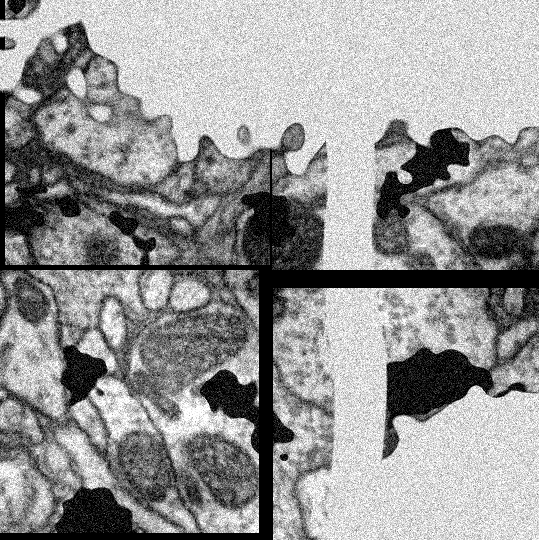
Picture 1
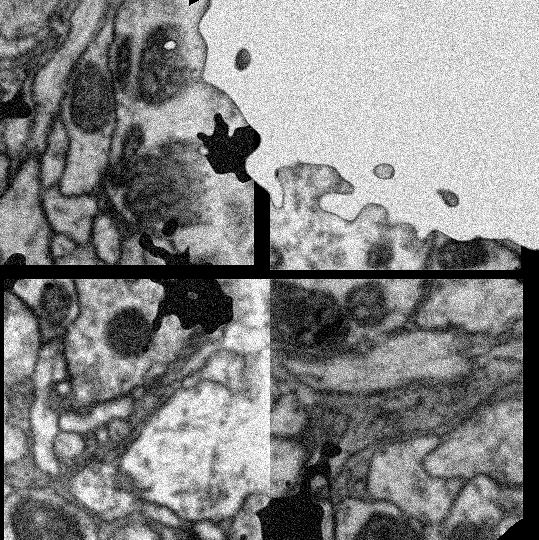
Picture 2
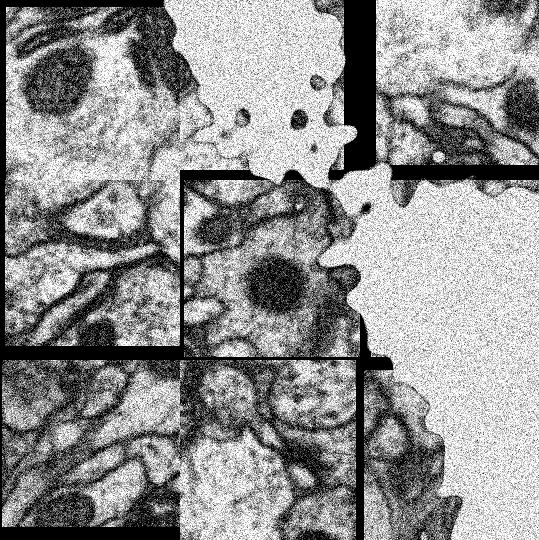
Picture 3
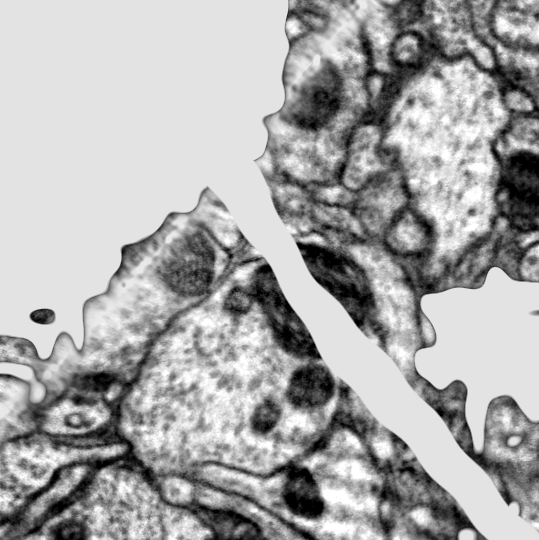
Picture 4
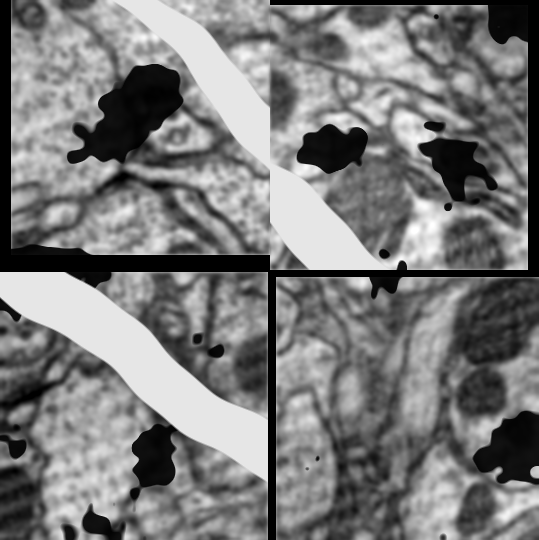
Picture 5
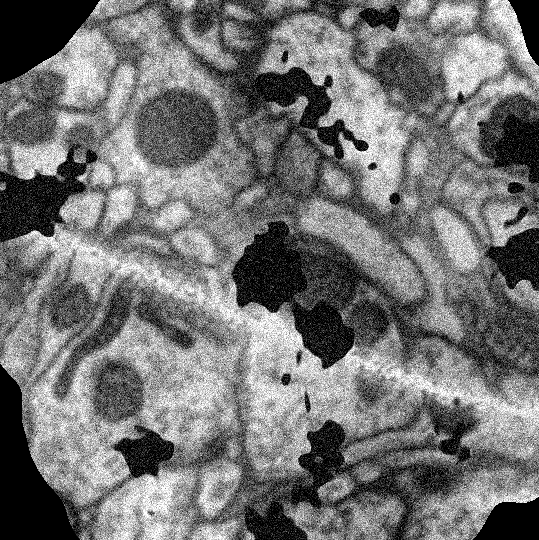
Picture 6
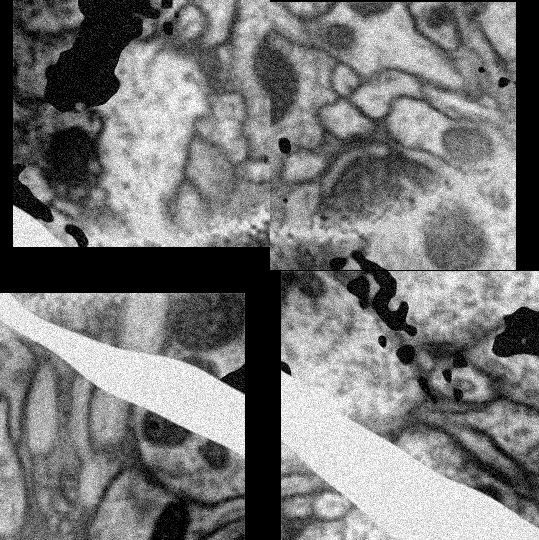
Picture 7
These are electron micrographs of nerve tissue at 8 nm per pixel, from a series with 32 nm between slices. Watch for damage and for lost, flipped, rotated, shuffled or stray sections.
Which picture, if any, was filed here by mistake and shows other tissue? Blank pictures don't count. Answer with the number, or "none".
none

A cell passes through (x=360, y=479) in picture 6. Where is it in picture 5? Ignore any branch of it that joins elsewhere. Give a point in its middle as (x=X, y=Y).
(x=18, y=223)

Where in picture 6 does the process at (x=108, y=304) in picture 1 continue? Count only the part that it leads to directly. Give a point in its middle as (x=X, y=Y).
(x=121, y=202)

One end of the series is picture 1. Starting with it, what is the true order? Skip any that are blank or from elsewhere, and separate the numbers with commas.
1, 2, 3, 5, 4, 7, 6

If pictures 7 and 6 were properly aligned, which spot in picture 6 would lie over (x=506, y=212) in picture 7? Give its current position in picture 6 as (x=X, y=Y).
(x=62, y=400)

